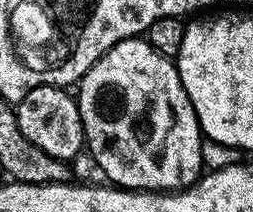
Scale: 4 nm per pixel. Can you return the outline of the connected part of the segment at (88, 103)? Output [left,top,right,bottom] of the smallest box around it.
[76,37,203,191]

